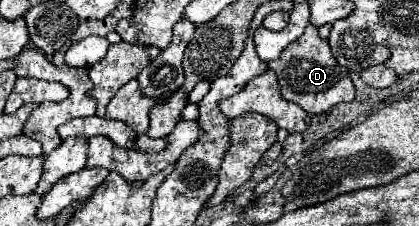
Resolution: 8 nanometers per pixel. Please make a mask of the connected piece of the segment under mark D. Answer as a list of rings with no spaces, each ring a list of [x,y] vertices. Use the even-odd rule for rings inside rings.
[[[307,25],[305,33],[297,41],[287,45],[279,59],[269,61],[269,69],[273,69],[279,77],[283,99],[297,103],[309,115],[327,111],[343,101],[353,101],[355,97],[355,87],[351,79],[341,73],[341,67],[335,61],[329,43],[319,37],[315,25]]]

